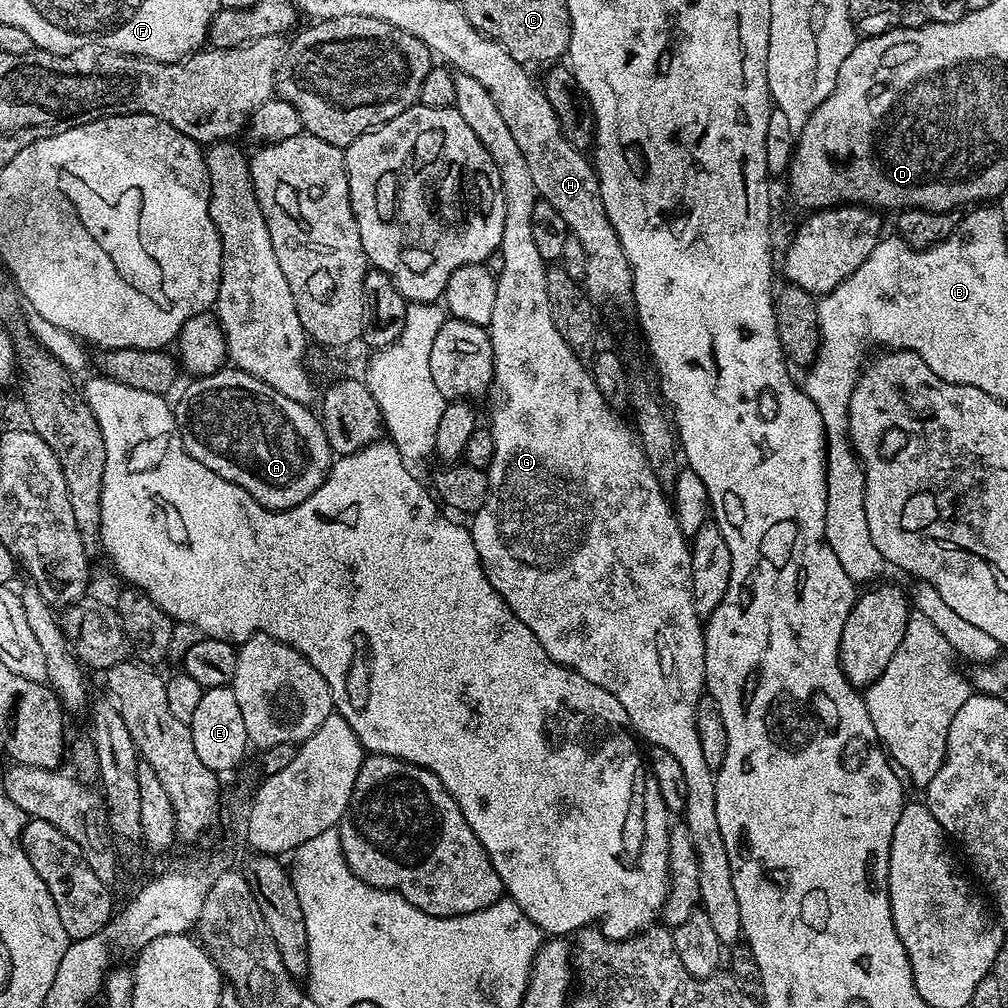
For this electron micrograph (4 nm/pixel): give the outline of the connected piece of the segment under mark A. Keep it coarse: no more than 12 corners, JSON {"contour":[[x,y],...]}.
{"contour":[[235,366],[174,411],[186,450],[273,510],[334,455],[319,415]]}

